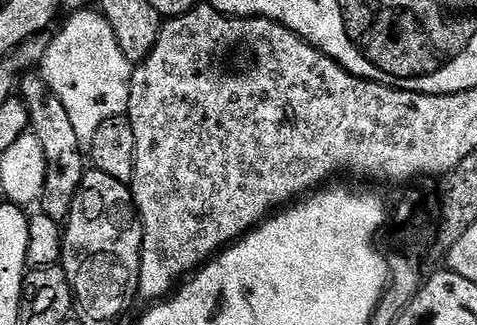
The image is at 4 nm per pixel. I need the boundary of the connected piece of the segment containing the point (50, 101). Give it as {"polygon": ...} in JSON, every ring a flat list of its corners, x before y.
{"polygon":[[26,74,20,80,19,95,25,100,29,110,31,134,43,147,43,157,46,161,45,184,39,200,40,214,51,217,51,221,64,224,65,220,69,218,73,198,87,170,83,144,75,134,75,128,71,125,71,117,67,117,67,109,63,109,63,101,59,101,59,97,55,97,55,93,50,91,40,74]]}

